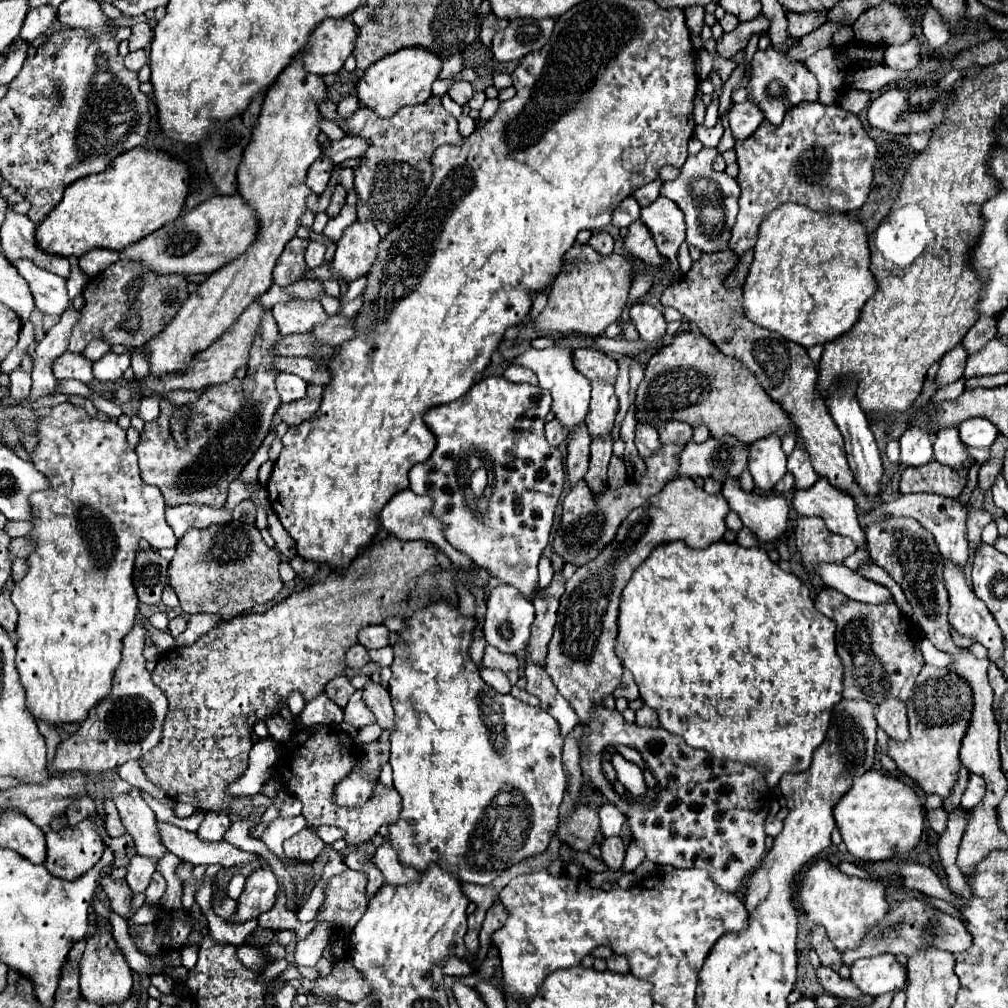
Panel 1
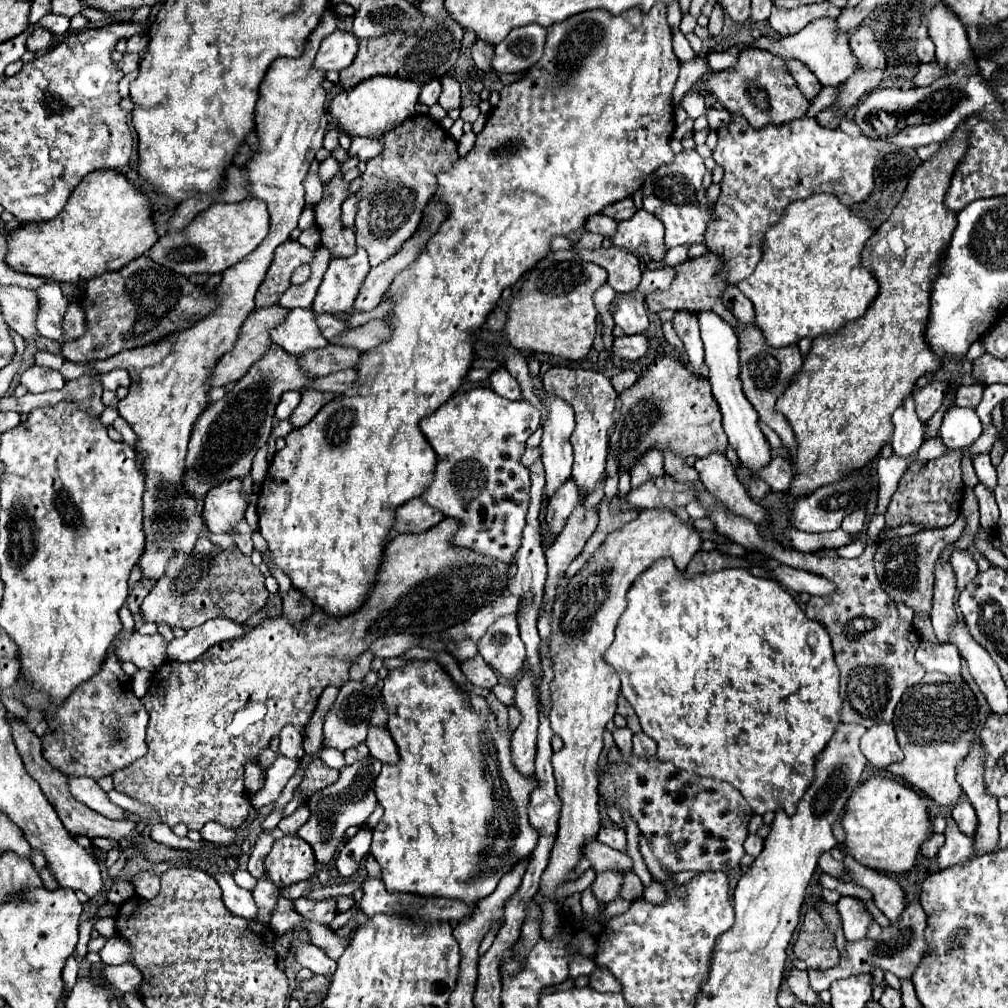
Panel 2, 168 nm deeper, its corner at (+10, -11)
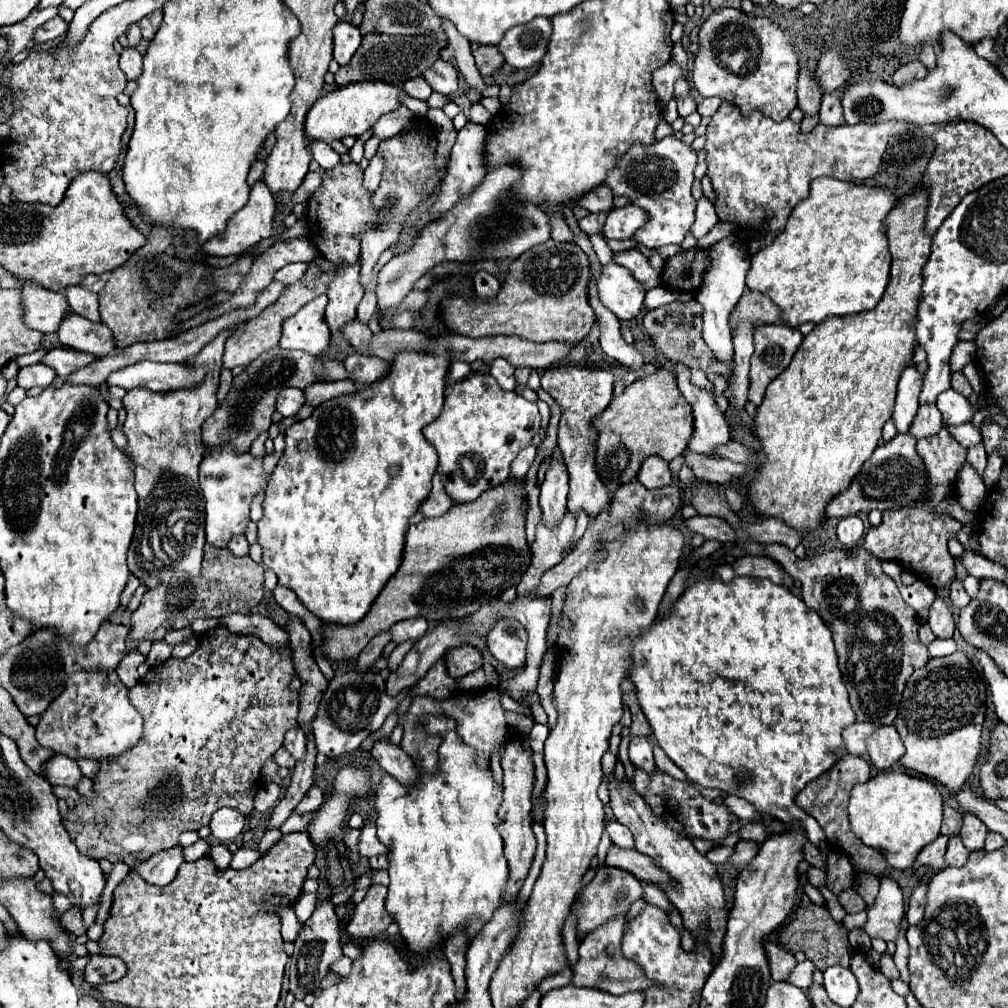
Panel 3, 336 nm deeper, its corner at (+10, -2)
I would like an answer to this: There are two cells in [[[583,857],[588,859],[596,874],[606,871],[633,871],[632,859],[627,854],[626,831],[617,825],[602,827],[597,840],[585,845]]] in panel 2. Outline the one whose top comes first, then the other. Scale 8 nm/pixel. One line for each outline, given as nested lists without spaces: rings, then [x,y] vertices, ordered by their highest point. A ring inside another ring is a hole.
[[[614,826],[602,827],[597,835],[597,841],[611,849],[627,852],[627,834],[624,829]]]
[[[597,840],[585,845],[583,857],[588,859],[596,874],[606,871],[618,871],[619,873],[633,871],[633,862],[627,852],[611,849]]]

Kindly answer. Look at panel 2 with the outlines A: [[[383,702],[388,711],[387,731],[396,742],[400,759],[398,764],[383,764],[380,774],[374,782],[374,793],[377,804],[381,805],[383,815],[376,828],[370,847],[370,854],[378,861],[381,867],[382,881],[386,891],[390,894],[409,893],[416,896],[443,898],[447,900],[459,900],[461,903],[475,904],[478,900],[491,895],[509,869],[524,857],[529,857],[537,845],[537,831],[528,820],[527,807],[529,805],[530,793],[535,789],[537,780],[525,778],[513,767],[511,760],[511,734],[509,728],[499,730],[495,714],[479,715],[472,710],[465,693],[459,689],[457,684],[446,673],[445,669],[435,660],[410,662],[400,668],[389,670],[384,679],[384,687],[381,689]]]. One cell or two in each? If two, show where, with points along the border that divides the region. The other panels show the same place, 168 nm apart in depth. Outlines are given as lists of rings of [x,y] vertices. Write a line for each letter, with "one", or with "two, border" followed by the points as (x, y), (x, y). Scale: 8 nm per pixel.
A: one

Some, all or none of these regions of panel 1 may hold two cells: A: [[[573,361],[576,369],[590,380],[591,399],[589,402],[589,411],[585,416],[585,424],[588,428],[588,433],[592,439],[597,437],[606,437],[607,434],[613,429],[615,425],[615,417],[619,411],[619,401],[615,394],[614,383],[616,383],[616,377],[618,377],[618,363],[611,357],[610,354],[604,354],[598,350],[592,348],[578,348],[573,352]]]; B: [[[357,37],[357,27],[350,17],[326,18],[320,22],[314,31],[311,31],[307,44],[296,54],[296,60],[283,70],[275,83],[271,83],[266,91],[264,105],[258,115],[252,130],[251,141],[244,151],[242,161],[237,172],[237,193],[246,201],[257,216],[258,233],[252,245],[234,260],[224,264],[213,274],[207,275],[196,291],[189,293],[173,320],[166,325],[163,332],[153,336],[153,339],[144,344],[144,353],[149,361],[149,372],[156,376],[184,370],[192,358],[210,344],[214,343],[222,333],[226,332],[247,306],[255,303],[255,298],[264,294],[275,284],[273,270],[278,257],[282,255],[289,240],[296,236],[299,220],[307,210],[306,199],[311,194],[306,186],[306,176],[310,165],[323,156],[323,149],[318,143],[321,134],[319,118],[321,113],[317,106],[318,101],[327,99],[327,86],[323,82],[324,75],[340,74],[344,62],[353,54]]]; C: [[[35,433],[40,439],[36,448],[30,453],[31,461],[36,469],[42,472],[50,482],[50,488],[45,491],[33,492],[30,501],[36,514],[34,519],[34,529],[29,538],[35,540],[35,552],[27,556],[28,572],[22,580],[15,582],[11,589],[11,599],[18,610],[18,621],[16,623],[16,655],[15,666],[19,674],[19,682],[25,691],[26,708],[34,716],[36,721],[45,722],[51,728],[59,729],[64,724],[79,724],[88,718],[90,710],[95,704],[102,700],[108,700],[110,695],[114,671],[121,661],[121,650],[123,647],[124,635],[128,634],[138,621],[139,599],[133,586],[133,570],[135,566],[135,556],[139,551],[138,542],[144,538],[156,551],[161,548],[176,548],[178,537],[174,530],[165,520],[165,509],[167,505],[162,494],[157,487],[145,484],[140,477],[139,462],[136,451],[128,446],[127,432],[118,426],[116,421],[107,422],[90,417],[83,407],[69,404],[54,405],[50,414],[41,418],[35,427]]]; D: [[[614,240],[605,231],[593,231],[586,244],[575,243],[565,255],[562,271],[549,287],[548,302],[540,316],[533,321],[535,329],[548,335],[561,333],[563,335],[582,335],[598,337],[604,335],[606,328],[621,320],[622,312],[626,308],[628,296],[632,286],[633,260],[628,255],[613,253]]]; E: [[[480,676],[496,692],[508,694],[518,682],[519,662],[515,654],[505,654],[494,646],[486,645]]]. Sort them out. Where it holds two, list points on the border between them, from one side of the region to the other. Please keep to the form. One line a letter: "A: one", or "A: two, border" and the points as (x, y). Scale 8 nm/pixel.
A: one
B: two, border (299, 60), (307, 71), (321, 76)
C: one
D: two, border (586, 243), (603, 255), (613, 253)
E: two, border (484, 667), (499, 670), (512, 685)

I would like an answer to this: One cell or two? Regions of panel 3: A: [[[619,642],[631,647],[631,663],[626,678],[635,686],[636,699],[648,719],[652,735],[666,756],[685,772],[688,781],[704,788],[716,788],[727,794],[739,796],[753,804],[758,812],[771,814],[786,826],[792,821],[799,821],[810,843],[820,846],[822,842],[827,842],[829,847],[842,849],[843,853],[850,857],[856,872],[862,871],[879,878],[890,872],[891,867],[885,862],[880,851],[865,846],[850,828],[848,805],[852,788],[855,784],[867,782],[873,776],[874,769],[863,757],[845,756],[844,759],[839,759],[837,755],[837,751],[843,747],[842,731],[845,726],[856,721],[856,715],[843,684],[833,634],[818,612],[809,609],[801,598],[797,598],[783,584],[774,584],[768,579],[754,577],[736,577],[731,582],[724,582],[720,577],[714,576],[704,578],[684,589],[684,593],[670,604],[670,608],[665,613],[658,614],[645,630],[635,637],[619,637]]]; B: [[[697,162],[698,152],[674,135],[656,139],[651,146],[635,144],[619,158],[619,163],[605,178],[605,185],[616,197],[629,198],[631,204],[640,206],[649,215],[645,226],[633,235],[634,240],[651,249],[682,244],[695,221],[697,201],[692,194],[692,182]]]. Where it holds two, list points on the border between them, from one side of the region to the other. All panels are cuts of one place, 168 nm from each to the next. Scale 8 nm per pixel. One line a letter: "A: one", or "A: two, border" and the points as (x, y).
A: two, border (839, 759), (832, 767), (812, 779), (795, 796), (795, 803), (816, 820), (827, 841)
B: one

